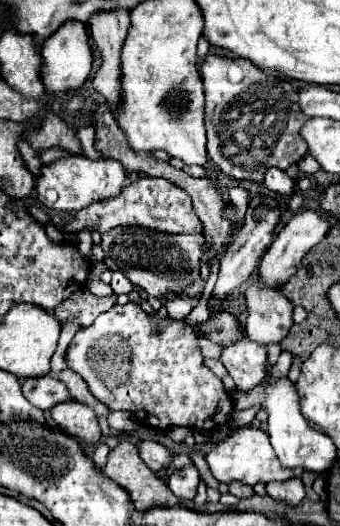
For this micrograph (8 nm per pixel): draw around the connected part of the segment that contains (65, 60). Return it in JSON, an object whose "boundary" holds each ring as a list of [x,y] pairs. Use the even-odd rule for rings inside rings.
{"boundary":[[[68,20],[66,24],[62,24],[62,28],[58,28],[50,38],[44,40],[42,58],[44,58],[42,80],[44,80],[48,94],[60,96],[68,90],[80,88],[84,84],[84,80],[90,76],[92,60],[94,60],[88,24],[78,24],[78,20]]]}

